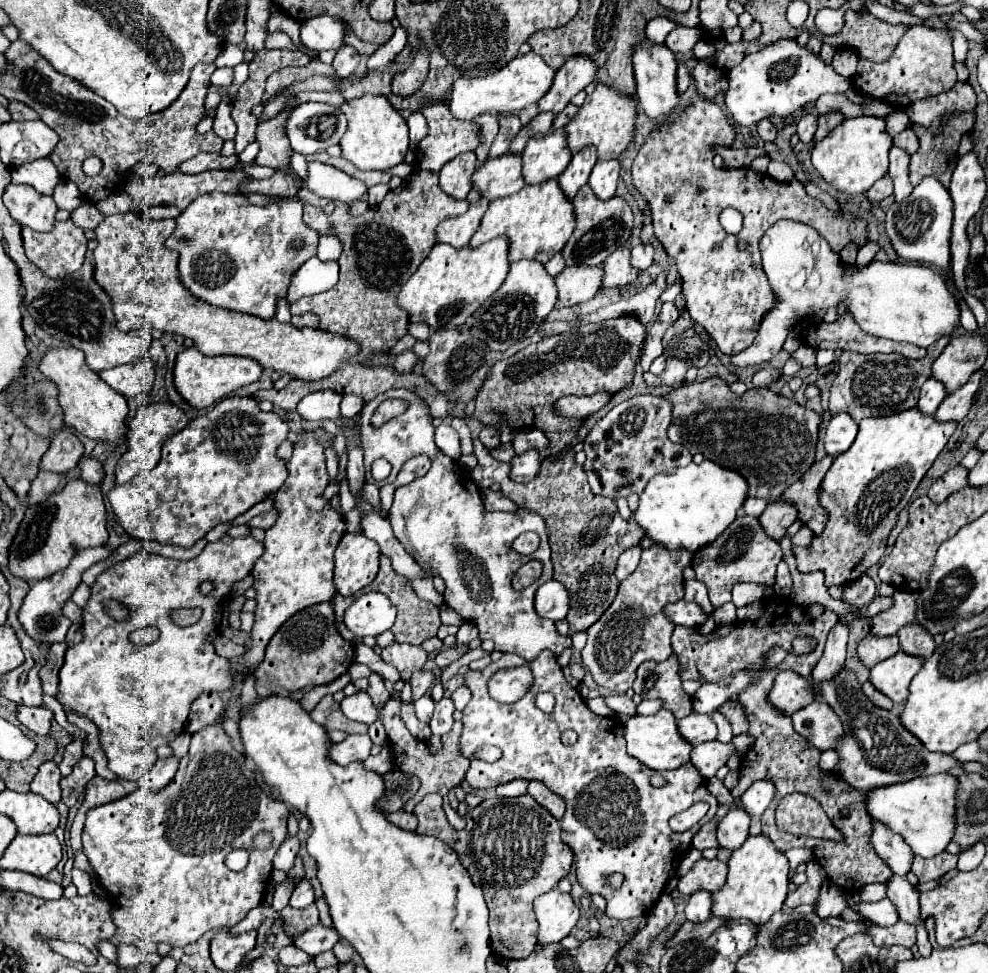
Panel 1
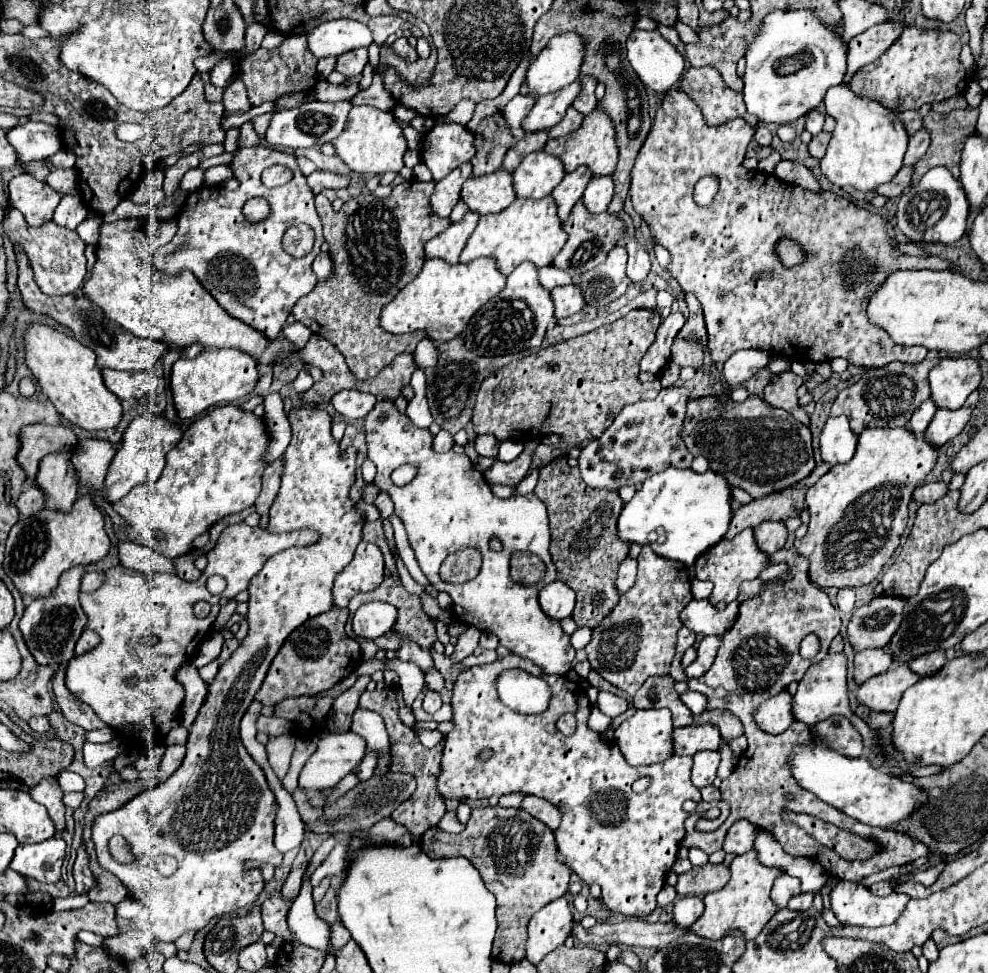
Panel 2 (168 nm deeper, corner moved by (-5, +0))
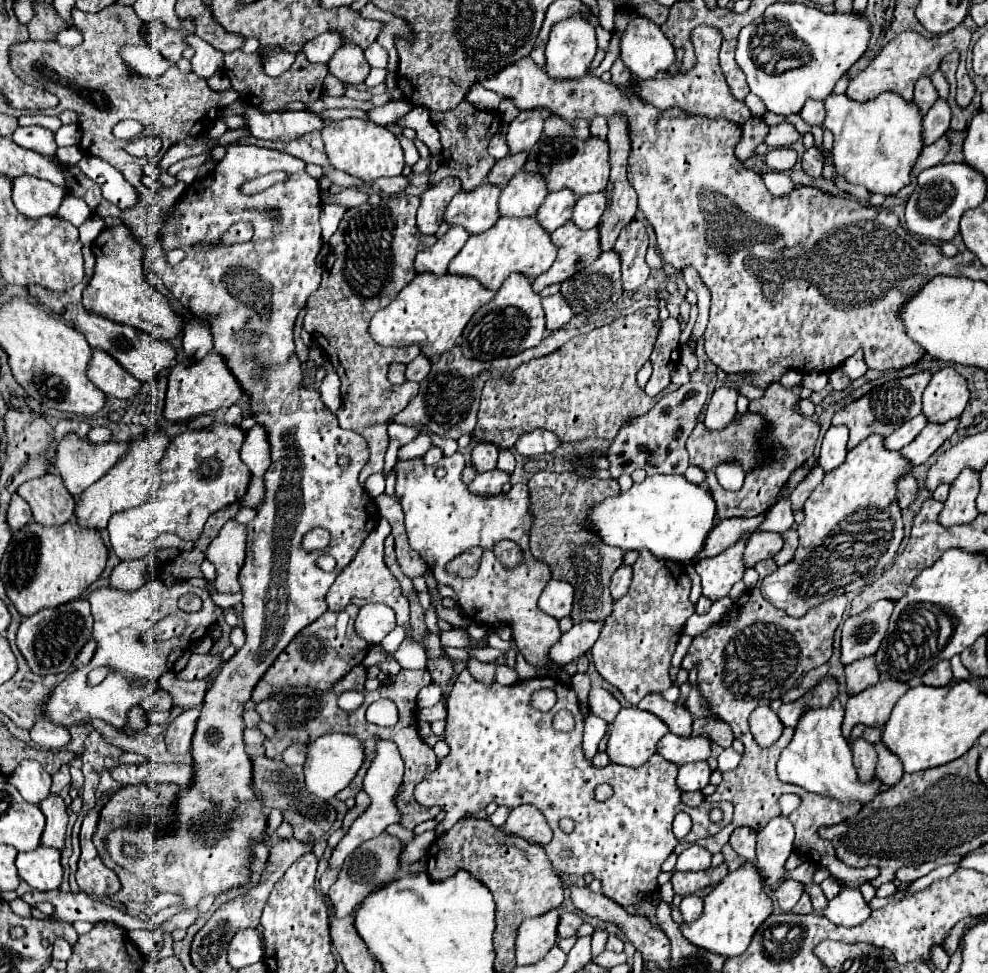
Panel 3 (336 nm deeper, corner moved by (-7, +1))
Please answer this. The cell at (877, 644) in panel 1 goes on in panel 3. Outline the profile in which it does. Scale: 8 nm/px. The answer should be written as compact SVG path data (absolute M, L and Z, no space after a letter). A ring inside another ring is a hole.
M862 658L844 668L846 674L846 692L850 696L860 694L862 690L874 686L878 682L878 668L874 668L874 658Z

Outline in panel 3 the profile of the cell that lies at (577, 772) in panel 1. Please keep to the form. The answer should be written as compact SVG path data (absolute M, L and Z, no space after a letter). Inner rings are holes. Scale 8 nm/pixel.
M462 670L448 696L446 742L450 754L414 790L418 804L426 808L440 806L446 812L444 820L436 826L436 836L446 834L460 818L480 812L490 802L510 810L532 804L544 814L554 832L552 842L544 848L552 868L578 876L592 872L594 878L602 882L602 894L624 908L640 902L642 894L650 894L658 886L656 876L660 874L660 866L680 842L672 834L672 820L678 812L686 812L692 818L692 830L686 834L686 840L692 842L714 836L732 820L734 808L730 802L702 802L698 808L682 804L682 792L674 786L678 766L672 766L658 754L650 756L642 768L620 764L608 764L602 770L594 768L592 762L582 756L582 716L578 698L570 686L554 678L520 680L512 686L500 686L498 682L486 686L476 682L468 670ZM542 688L550 688L558 696L558 702L548 712L538 712L530 706L530 690ZM572 706L576 720L574 730L554 730L554 714L558 710L572 712ZM600 782L614 788L612 798L606 802L594 800L594 788ZM714 808L724 810L724 820L710 820ZM564 816L576 822L572 834L564 834L558 826ZM564 848L572 850L572 856L566 860L560 858L560 850Z

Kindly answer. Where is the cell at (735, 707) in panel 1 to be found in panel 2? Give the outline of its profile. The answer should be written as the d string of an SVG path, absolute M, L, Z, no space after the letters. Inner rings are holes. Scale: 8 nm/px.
M724 709L704 711L704 713L698 717L696 723L698 723L698 725L700 725L700 723L712 723L712 725L716 725L716 727L720 729L722 739L726 739L726 741L744 735L744 725L740 723L740 719L738 719L736 715L724 711Z

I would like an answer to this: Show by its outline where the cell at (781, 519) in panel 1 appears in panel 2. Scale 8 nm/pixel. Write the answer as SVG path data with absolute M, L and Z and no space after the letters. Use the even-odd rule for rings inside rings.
M762 521L758 527L754 527L754 537L756 537L756 543L760 545L760 549L764 553L772 555L774 551L784 547L788 529L786 529L784 521Z

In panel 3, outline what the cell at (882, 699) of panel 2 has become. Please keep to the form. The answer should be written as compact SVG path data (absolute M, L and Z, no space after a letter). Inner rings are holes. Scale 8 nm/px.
M878 680L872 688L852 696L846 704L846 716L842 724L842 736L848 738L856 724L882 728L890 718L890 712L898 698L908 690L906 684L898 684L896 680Z

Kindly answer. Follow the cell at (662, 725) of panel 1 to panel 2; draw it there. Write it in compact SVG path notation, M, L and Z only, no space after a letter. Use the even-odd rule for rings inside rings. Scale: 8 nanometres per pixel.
M668 709L636 711L634 717L626 719L614 731L614 741L620 745L620 751L624 753L626 761L630 765L652 765L652 763L662 763L674 755L672 731L674 731L674 725L672 725L672 717L670 717Z

